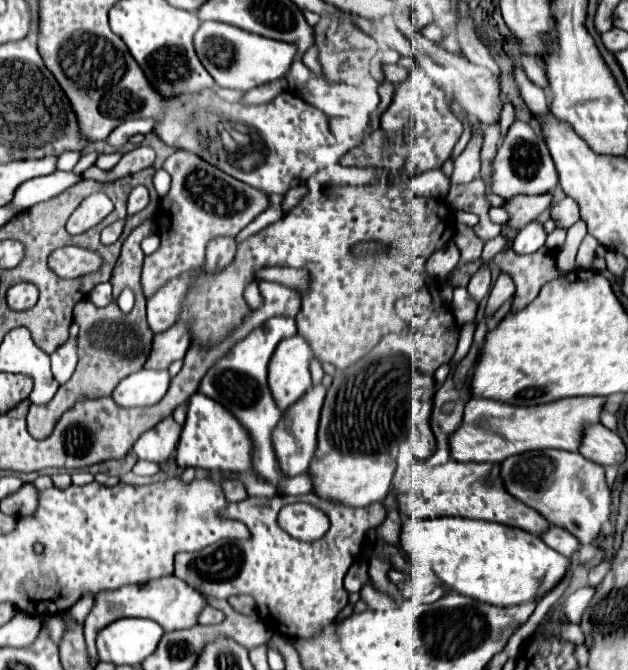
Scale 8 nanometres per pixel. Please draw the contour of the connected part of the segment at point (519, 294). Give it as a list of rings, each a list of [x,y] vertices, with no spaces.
[[[542,246],[532,254],[516,254],[512,248],[508,248],[496,254],[492,264],[514,280],[516,292],[512,296],[510,314],[516,314],[528,306],[542,284],[566,276],[566,272],[562,272],[556,264],[556,252],[548,246]]]

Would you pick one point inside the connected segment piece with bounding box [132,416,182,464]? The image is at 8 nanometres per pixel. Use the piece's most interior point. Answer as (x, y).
(156, 445)

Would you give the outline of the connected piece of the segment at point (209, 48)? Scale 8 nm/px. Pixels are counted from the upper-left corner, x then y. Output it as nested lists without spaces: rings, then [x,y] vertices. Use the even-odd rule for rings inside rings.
[[[202,22],[202,26],[194,36],[194,46],[198,58],[202,60],[204,68],[210,72],[210,76],[216,80],[218,86],[242,92],[286,78],[294,58],[298,56],[296,44],[264,38],[222,22]]]

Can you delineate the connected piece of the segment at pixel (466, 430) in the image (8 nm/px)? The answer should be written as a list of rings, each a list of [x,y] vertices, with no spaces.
[[[574,396],[574,398],[562,398],[538,406],[512,406],[498,400],[470,398],[466,402],[464,420],[460,428],[450,436],[450,456],[460,462],[502,462],[508,456],[530,452],[530,450],[542,450],[542,448],[560,448],[560,450],[578,452],[586,426],[600,424],[600,412],[606,406],[606,402],[608,402],[606,396]]]

